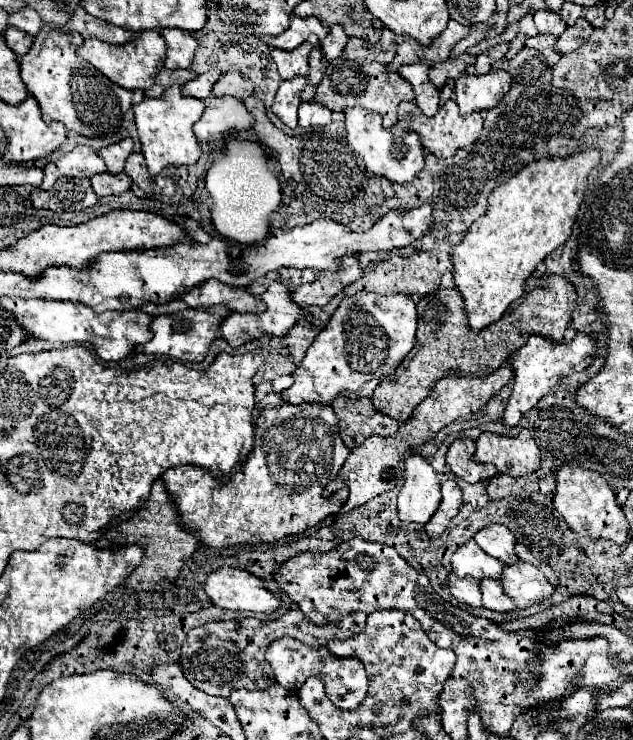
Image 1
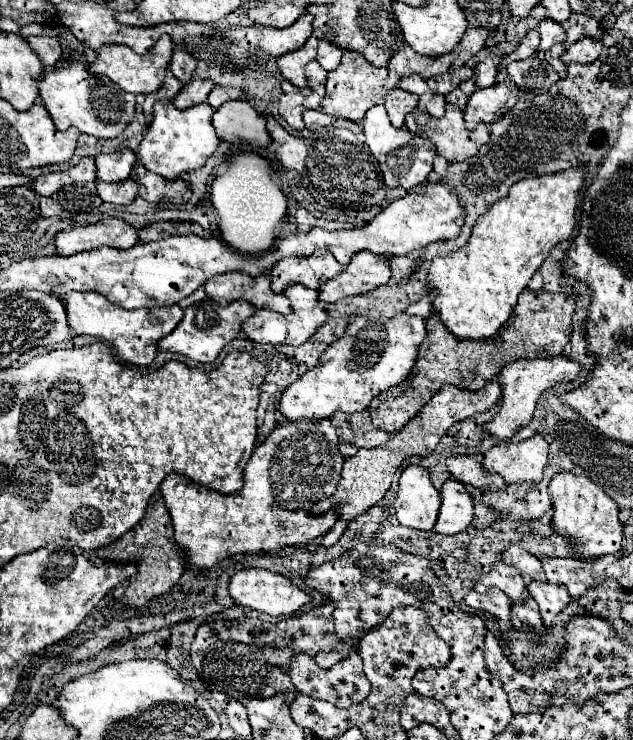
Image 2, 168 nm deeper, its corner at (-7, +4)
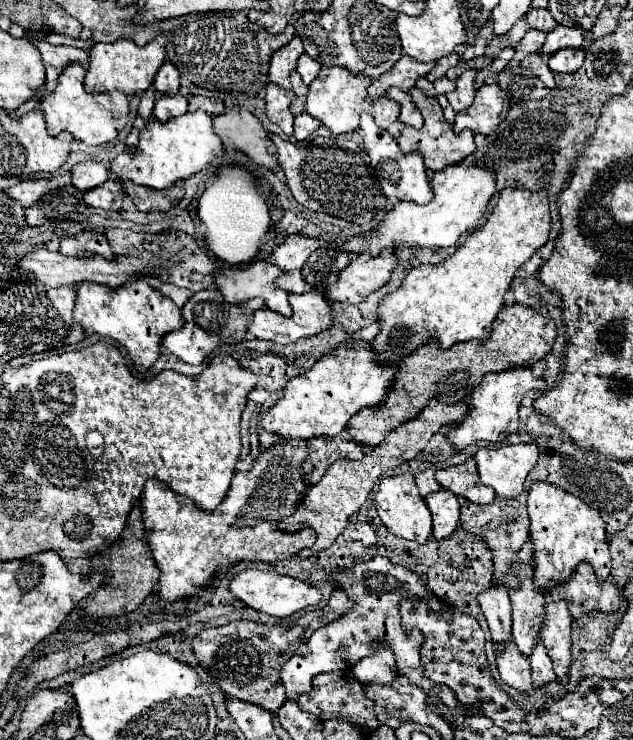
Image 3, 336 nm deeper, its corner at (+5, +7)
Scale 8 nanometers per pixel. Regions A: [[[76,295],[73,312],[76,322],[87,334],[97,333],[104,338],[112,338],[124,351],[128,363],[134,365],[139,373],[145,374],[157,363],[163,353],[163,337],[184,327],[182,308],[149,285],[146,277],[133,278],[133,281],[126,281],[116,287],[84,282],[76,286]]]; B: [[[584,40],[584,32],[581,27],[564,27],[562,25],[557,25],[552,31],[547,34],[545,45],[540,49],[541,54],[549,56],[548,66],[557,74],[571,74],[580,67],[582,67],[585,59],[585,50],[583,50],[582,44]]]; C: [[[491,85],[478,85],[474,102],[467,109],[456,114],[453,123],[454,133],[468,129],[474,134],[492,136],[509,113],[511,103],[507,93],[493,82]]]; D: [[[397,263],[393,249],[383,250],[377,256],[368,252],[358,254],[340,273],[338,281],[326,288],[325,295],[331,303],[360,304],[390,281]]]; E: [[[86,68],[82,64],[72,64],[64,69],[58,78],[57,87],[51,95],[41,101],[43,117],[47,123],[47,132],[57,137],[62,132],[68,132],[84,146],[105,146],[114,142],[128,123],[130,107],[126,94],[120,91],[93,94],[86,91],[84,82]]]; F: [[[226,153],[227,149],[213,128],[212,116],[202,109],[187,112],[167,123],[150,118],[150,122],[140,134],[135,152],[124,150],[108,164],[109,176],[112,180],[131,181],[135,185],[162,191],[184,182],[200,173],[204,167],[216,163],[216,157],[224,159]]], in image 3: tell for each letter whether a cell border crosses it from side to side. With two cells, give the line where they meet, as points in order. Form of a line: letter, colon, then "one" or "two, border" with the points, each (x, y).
A: one
B: two, border (580, 48), (560, 48), (549, 56)
C: one
D: one
E: one
F: one

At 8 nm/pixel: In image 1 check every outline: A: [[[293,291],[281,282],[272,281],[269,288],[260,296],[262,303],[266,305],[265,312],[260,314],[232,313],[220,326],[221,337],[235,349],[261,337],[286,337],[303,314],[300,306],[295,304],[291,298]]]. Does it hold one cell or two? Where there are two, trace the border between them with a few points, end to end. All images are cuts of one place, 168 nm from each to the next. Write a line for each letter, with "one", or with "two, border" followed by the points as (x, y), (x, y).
A: one

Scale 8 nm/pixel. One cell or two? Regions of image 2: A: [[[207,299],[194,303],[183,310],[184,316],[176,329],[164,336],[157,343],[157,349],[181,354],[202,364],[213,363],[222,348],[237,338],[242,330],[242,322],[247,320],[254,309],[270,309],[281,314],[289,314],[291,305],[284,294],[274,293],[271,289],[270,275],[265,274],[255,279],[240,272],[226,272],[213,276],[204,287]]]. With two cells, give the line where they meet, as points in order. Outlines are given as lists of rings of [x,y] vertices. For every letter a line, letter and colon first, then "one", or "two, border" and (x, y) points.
A: two, border (207, 299), (212, 299), (219, 305), (226, 305), (236, 299), (245, 299), (254, 308)

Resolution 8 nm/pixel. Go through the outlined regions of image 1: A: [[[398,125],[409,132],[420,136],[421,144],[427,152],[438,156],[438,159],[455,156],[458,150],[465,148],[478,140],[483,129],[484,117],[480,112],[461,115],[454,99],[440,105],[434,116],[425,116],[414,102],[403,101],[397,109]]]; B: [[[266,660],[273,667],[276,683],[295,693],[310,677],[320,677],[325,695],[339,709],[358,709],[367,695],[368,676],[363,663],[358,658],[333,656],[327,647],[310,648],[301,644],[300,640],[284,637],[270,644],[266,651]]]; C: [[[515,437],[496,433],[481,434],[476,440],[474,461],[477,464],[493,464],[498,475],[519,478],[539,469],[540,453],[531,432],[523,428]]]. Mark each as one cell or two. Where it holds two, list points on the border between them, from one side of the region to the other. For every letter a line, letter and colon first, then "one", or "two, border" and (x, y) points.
A: one
B: one
C: one

